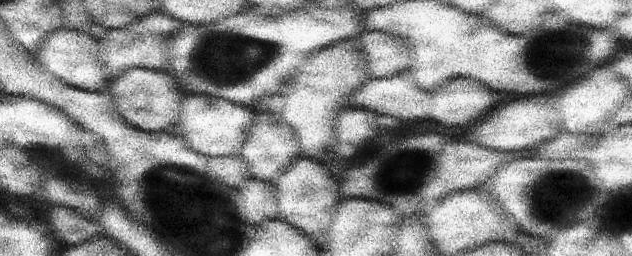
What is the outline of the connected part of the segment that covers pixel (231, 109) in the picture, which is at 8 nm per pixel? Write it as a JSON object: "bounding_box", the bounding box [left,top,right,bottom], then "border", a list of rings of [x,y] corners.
{"bounding_box":[177,94,254,156],"border":[[[184,94],[177,122],[184,127],[182,136],[192,150],[205,156],[238,156],[246,135],[253,126],[254,110],[212,95]]]}

